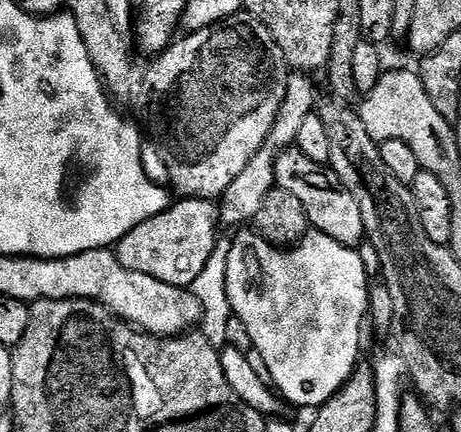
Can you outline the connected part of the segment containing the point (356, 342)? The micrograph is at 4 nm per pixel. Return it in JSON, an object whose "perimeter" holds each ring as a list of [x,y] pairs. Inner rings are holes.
{"perimeter":[[[249,231],[238,232],[241,234],[232,238],[231,253],[227,258],[226,293],[227,299],[230,301],[232,316],[237,321],[241,320],[241,325],[245,328],[246,335],[249,336],[248,344],[263,355],[263,360],[267,362],[267,368],[271,371],[271,382],[275,386],[276,392],[284,400],[286,397],[293,405],[319,407],[323,403],[327,403],[327,399],[331,399],[331,395],[340,391],[343,383],[347,383],[347,379],[353,374],[353,369],[359,363],[360,357],[357,356],[361,353],[361,328],[367,325],[369,286],[371,284],[371,278],[365,273],[363,259],[360,258],[356,248],[339,243],[316,231],[306,233],[302,241],[298,241],[296,245],[289,248],[271,244],[256,231],[245,232]]]}

